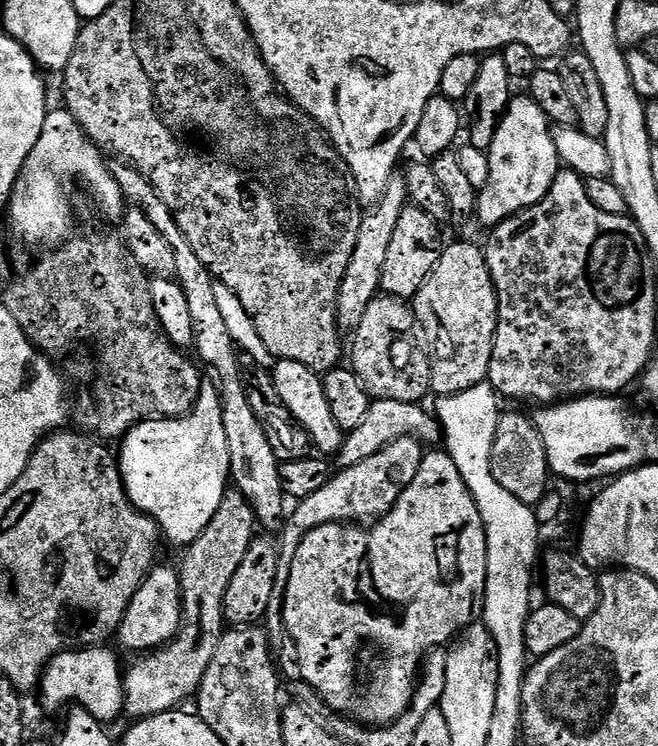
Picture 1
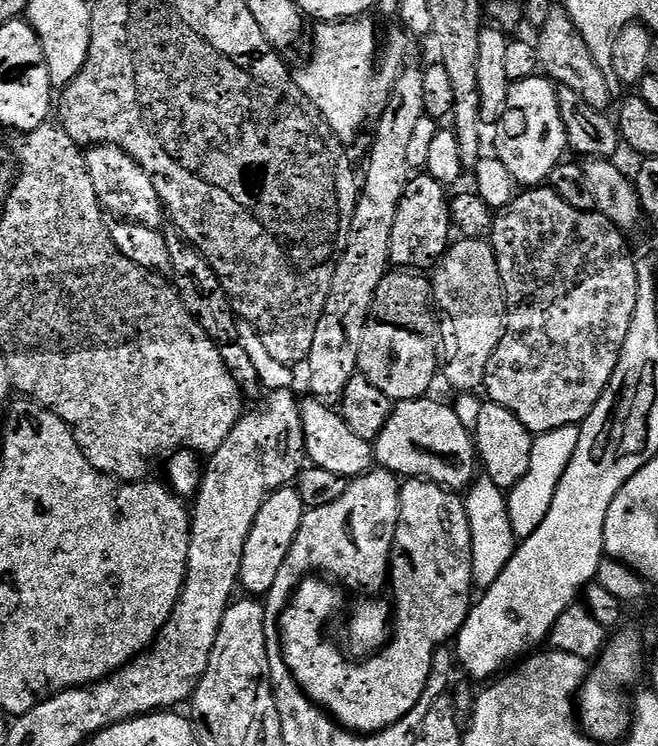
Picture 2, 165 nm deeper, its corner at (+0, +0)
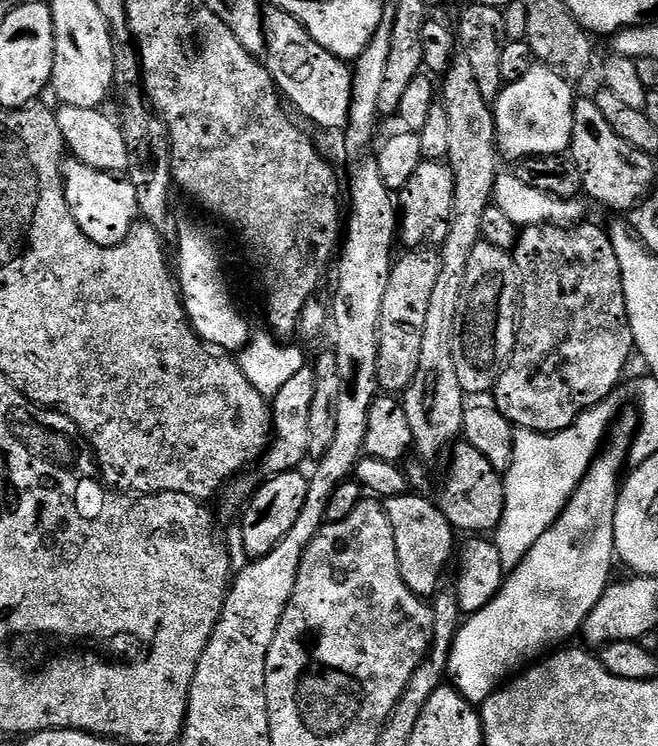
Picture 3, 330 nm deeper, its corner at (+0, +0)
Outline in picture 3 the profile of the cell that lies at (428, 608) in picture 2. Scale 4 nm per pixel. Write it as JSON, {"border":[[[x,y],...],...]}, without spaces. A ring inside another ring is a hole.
{"border":[[[405,494],[395,496],[383,501],[384,509],[394,530],[394,542],[398,550],[398,566],[402,570],[402,578],[414,594],[422,598],[435,597],[441,591],[440,579],[448,568],[448,563],[453,563],[454,549],[457,547],[457,533],[452,523],[442,514],[439,503],[427,500],[424,494]]]}

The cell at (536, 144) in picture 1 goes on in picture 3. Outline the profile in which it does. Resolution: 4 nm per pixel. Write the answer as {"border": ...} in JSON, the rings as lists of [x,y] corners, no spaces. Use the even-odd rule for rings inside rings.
{"border":[[[534,66],[522,78],[505,83],[494,101],[496,114],[496,147],[501,157],[509,156],[512,162],[527,160],[530,156],[559,156],[569,151],[574,126],[574,106],[577,97],[572,96],[573,85],[565,77],[543,66]]]}

